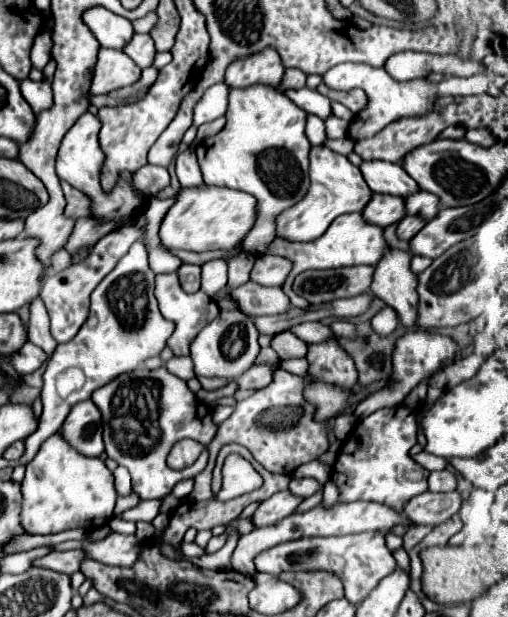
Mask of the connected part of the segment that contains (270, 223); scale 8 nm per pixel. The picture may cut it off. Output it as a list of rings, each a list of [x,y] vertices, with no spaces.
[[[266,84],[230,90],[226,126],[196,148],[198,164],[208,186],[250,192],[258,200],[256,226],[242,248],[248,254],[268,254],[276,234],[276,218],[298,204],[310,188],[310,142],[306,140],[306,112]]]

